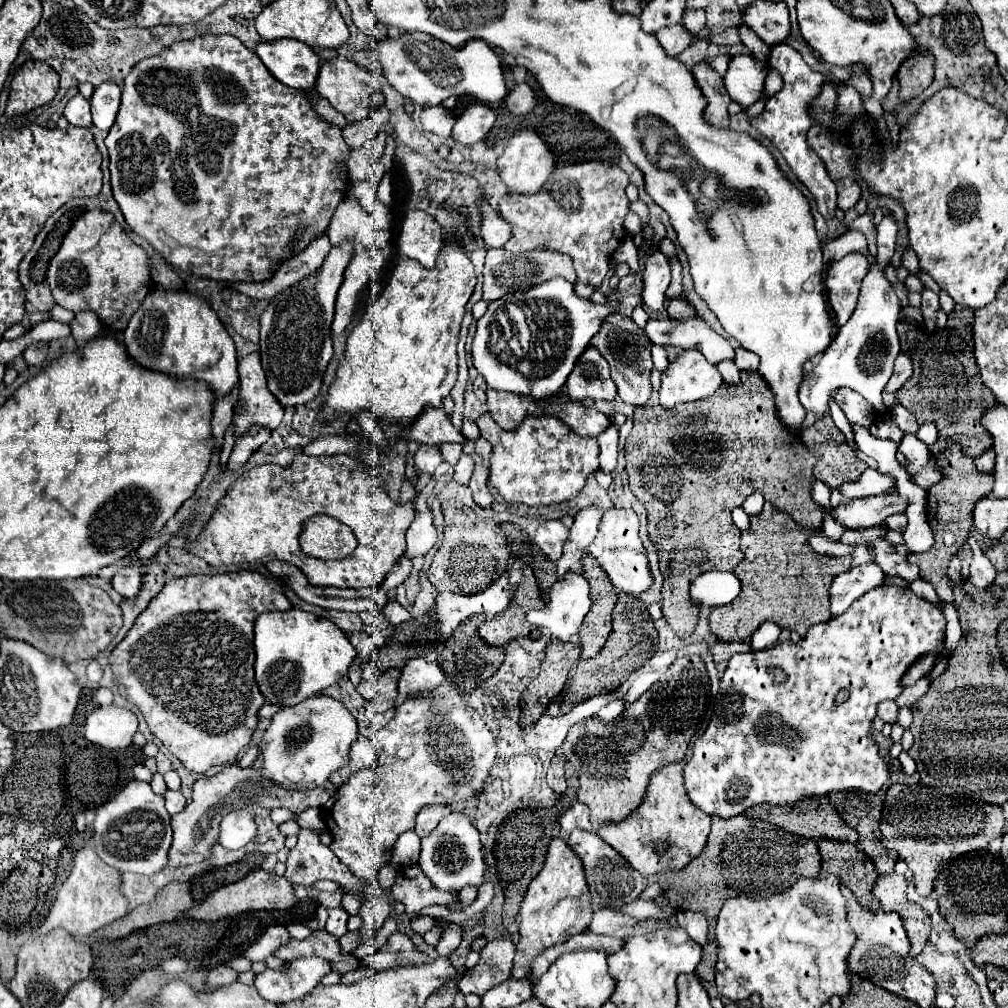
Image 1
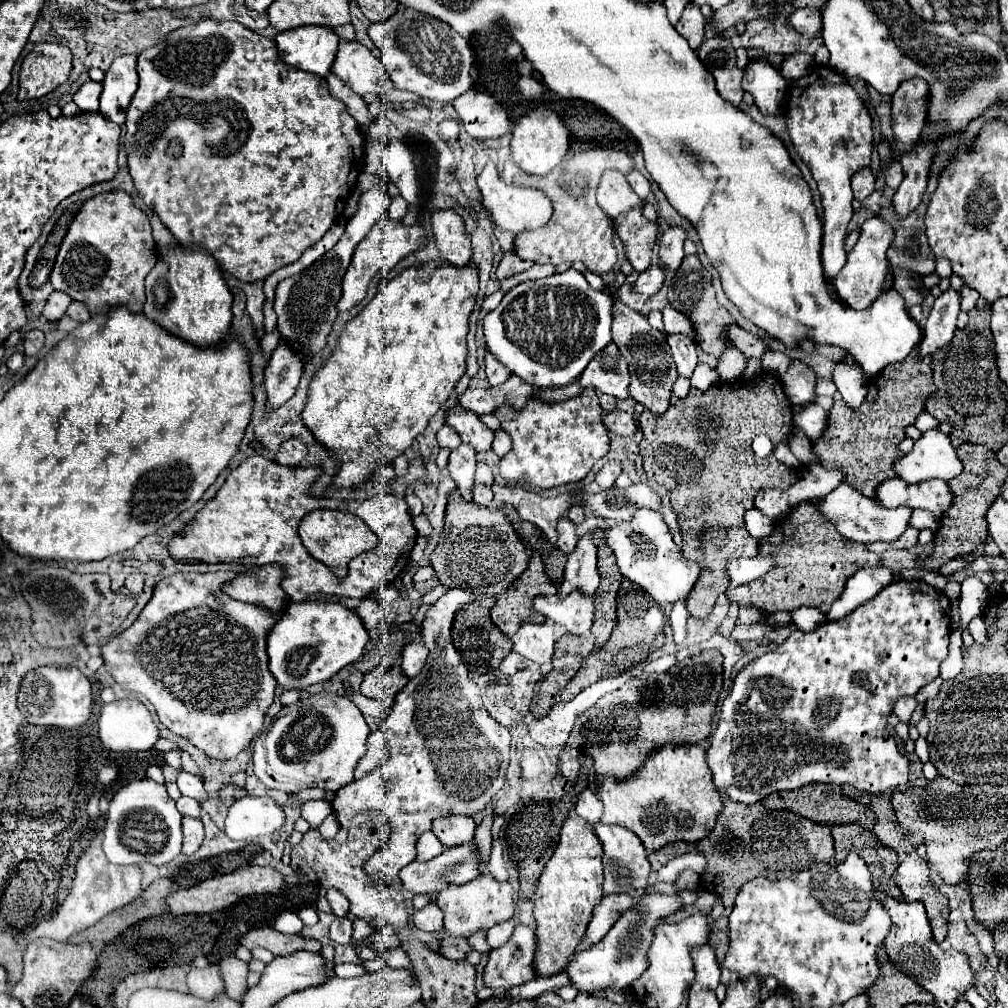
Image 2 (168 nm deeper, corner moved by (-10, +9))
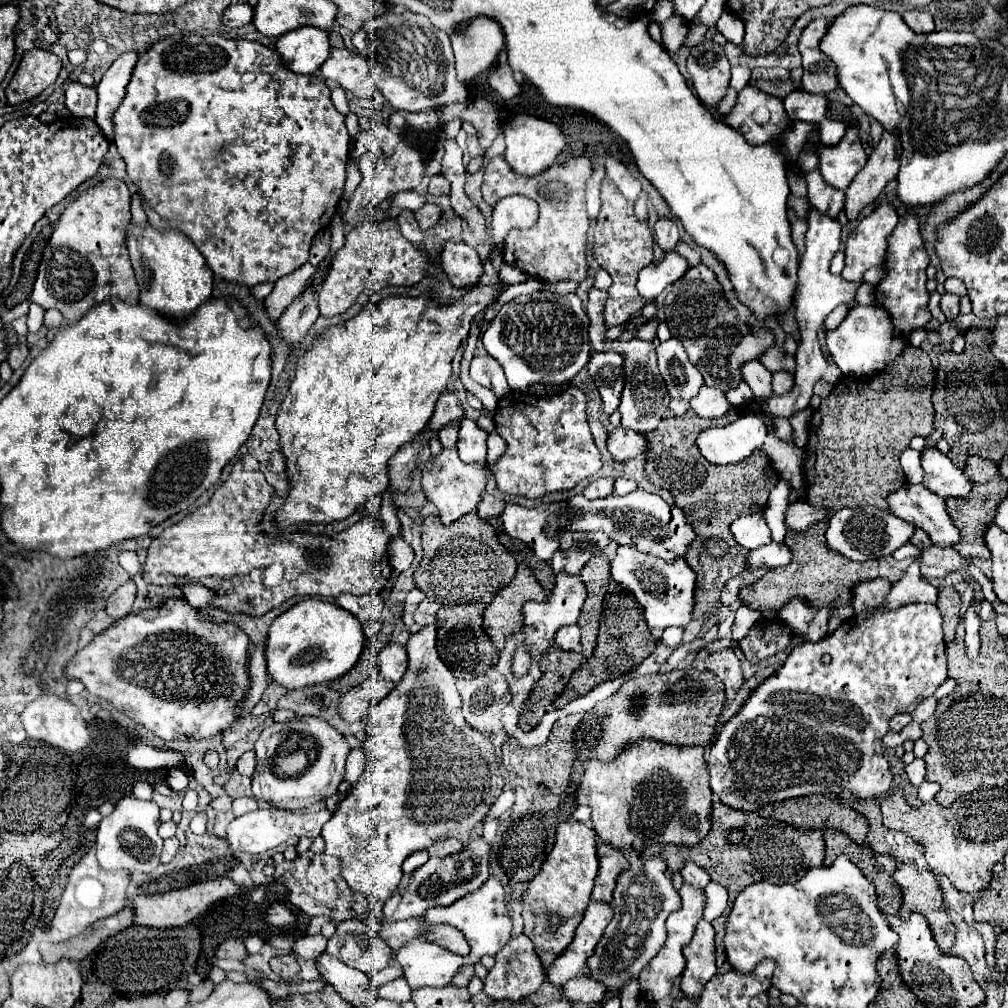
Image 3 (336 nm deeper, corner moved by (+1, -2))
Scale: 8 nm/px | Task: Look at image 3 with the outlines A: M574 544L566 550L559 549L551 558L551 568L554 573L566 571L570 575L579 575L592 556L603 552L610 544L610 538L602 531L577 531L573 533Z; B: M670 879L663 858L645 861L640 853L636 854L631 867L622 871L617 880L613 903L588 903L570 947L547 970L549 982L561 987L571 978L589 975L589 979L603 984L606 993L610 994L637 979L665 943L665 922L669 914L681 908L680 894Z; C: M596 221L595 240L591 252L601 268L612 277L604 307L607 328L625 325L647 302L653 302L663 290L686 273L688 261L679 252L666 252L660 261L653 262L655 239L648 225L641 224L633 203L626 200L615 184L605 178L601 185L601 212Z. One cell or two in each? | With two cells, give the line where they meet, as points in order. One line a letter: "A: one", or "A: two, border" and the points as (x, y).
A: one
B: two, border (612, 904), (612, 917), (605, 926), (593, 951), (586, 958), (587, 974)
C: two, border (652, 262), (638, 273), (636, 283), (638, 293), (647, 301)

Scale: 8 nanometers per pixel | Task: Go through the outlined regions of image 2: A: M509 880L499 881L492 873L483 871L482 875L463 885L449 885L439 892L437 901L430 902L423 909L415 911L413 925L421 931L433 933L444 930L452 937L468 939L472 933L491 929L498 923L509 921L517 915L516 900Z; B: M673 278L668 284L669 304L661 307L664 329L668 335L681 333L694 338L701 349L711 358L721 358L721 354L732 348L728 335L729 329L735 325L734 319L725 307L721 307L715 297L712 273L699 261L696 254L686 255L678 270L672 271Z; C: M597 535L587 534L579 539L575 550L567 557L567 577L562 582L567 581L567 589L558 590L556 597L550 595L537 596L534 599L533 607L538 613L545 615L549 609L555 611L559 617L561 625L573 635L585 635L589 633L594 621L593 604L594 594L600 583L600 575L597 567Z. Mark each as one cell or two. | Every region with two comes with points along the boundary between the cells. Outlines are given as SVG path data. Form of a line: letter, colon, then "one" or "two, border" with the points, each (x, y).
A: two, border (435, 902), (443, 913), (444, 929)
B: two, border (669, 304), (688, 318), (691, 322), (694, 337)
C: two, border (593, 596), (574, 590), (564, 598), (558, 599), (554, 597)

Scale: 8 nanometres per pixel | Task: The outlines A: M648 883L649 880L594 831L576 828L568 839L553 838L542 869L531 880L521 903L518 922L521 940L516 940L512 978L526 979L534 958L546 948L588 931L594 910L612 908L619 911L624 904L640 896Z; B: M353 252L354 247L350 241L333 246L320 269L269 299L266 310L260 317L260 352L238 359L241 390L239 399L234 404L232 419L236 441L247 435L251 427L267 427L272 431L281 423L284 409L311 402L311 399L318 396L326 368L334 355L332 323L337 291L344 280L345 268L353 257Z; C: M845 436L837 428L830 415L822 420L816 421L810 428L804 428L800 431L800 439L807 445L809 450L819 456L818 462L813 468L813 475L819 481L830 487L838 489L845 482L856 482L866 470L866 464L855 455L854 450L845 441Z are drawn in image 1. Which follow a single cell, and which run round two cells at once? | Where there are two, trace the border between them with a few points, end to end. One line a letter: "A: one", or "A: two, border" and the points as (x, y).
A: two, border (567, 839), (566, 843), (580, 860), (590, 893), (590, 906), (593, 910)
B: two, border (258, 352), (266, 386), (284, 408)
C: one

